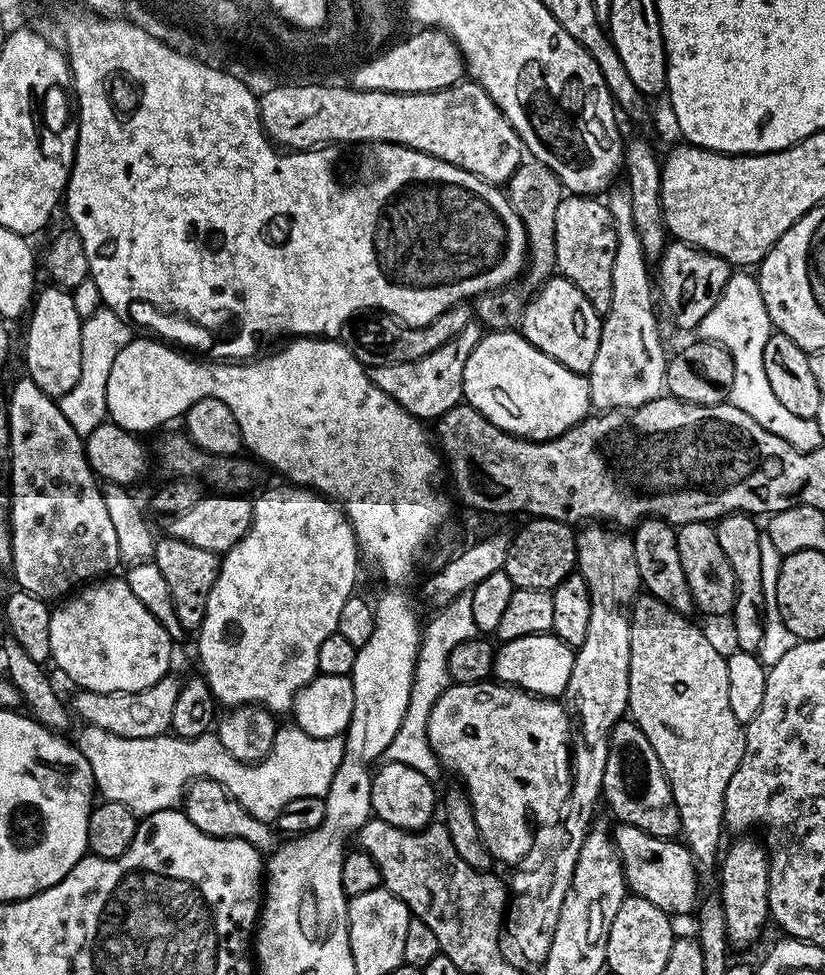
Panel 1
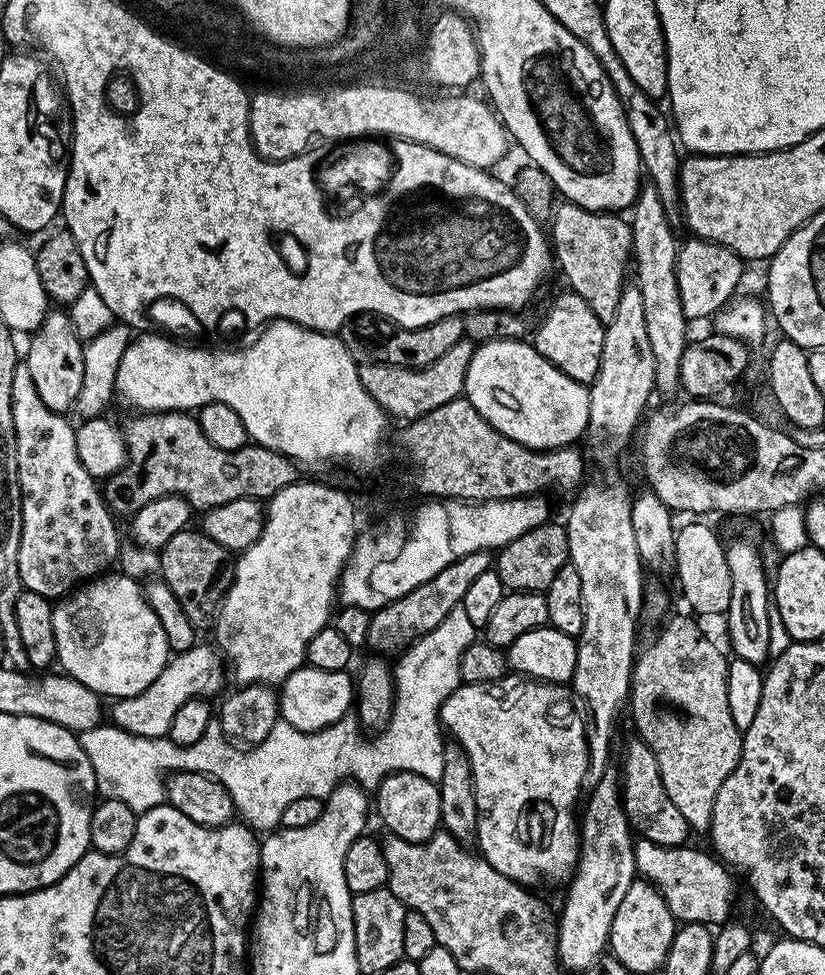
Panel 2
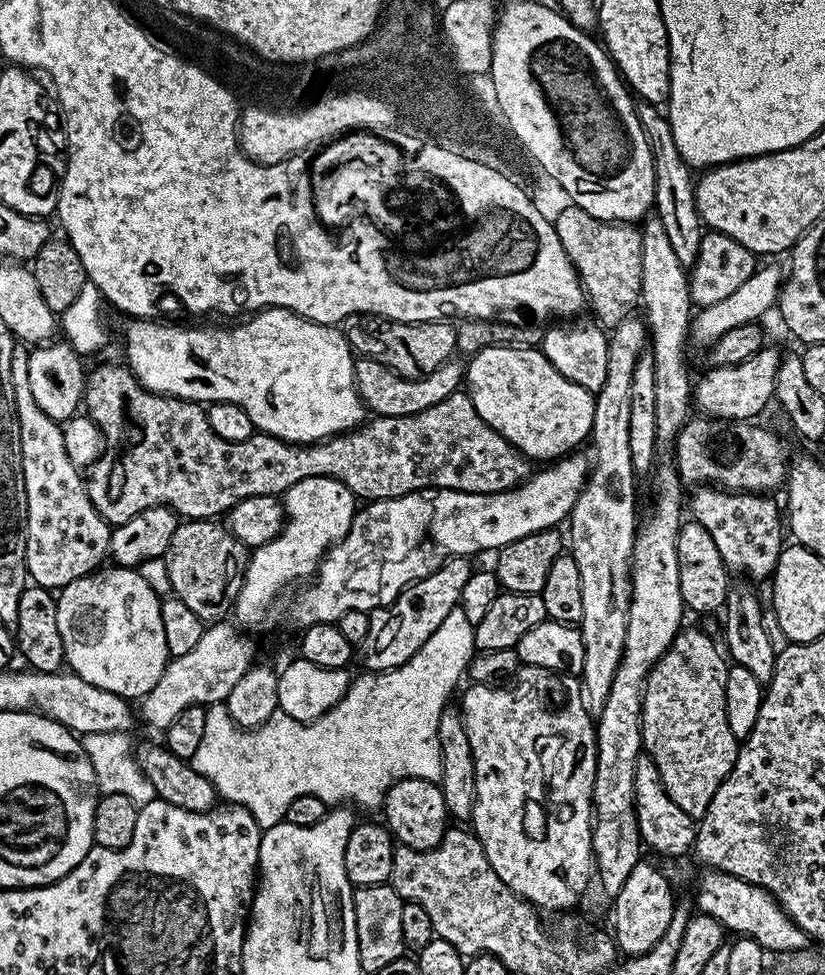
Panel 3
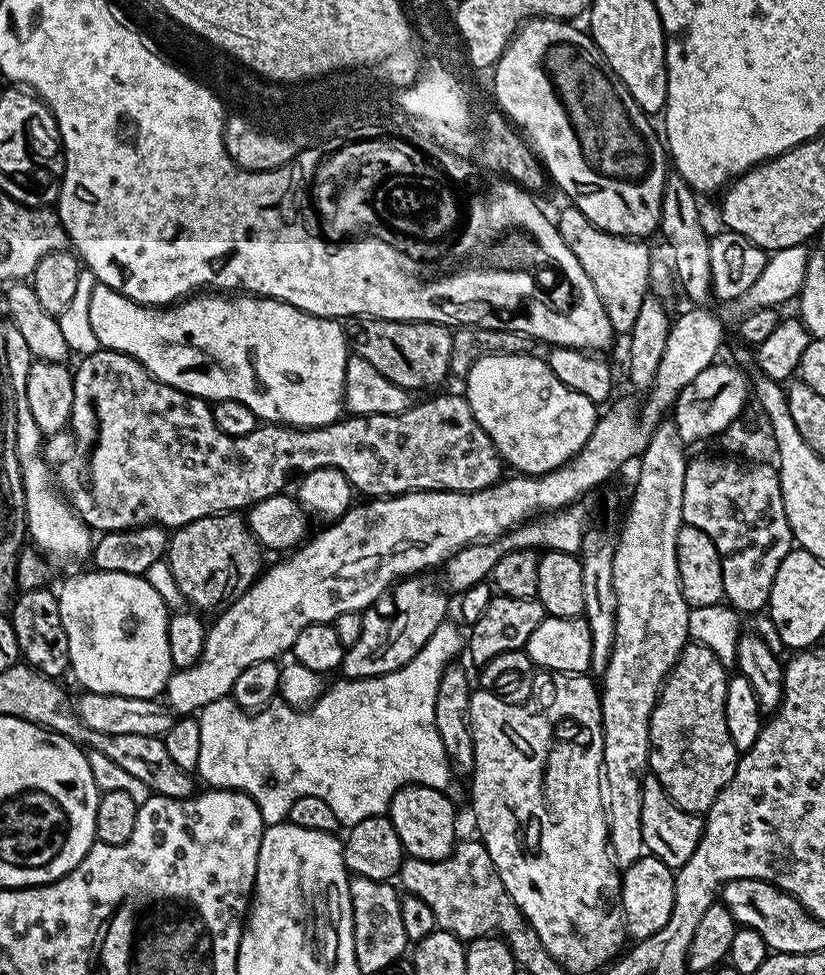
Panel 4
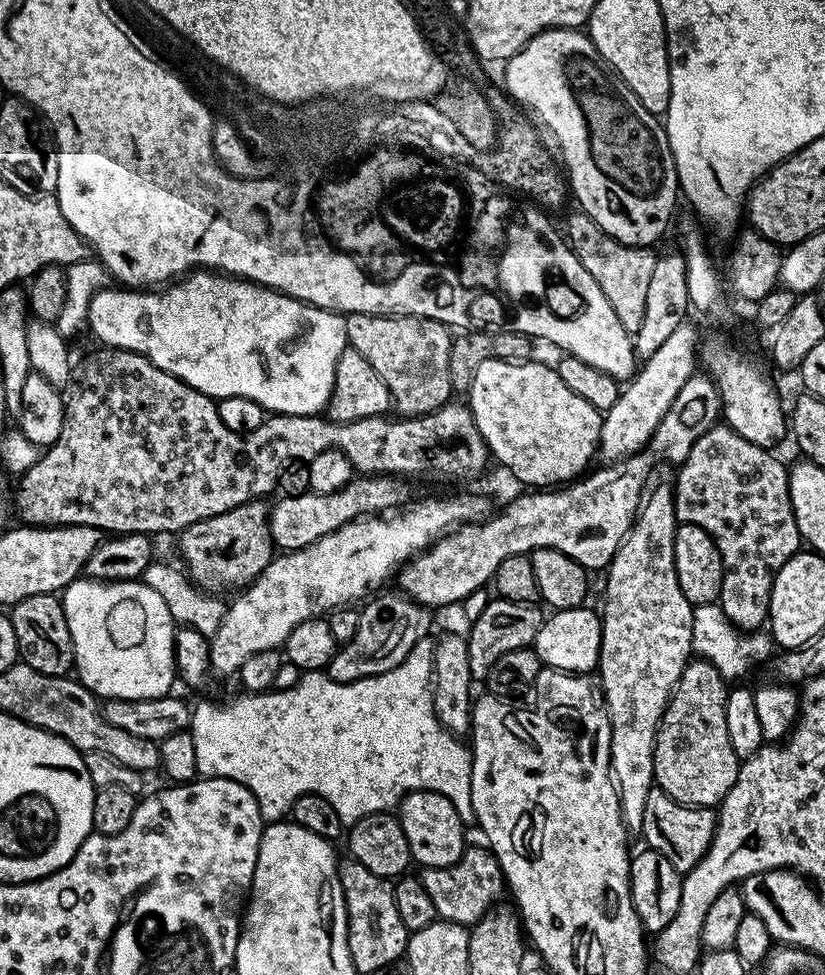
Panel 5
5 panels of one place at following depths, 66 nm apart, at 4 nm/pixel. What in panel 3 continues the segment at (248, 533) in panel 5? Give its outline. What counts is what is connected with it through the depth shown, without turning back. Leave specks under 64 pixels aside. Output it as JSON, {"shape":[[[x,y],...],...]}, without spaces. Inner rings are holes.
{"shape":[[[210,519],[177,523],[174,538],[170,538],[170,546],[162,557],[170,578],[171,595],[186,602],[187,608],[198,614],[205,625],[221,623],[227,617],[224,615],[233,611],[250,555],[249,549],[223,523],[216,523],[220,522]]]}

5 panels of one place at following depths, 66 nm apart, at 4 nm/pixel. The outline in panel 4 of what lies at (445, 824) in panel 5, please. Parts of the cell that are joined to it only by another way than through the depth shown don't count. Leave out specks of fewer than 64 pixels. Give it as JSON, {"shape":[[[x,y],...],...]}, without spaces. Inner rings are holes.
{"shape":[[[406,784],[394,794],[386,815],[394,830],[398,830],[398,838],[411,859],[444,860],[451,856],[458,843],[456,808],[452,804],[455,804],[453,797],[448,793],[421,784]]]}

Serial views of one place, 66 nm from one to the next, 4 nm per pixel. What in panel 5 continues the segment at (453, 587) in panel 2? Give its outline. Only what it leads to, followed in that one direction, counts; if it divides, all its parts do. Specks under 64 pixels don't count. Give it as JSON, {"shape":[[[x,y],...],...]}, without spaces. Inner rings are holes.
{"shape":[[[384,594],[373,595],[363,605],[365,608],[360,612],[358,634],[354,634],[348,644],[339,645],[334,658],[329,662],[326,671],[334,682],[349,684],[377,676],[386,670],[394,670],[394,666],[404,661],[406,654],[410,654],[410,650],[414,650],[414,646],[433,631],[433,613],[425,605],[417,604],[403,594],[380,595]]]}

